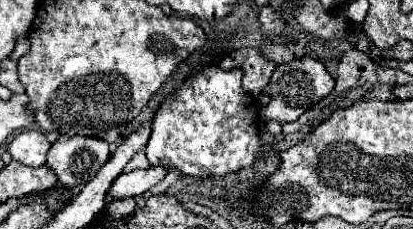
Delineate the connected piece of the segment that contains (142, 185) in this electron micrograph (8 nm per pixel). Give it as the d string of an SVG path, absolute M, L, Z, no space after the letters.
M149 167L149 169L137 169L131 173L121 173L109 187L107 199L127 199L127 197L137 197L149 191L155 183L163 179L167 173L165 167Z

